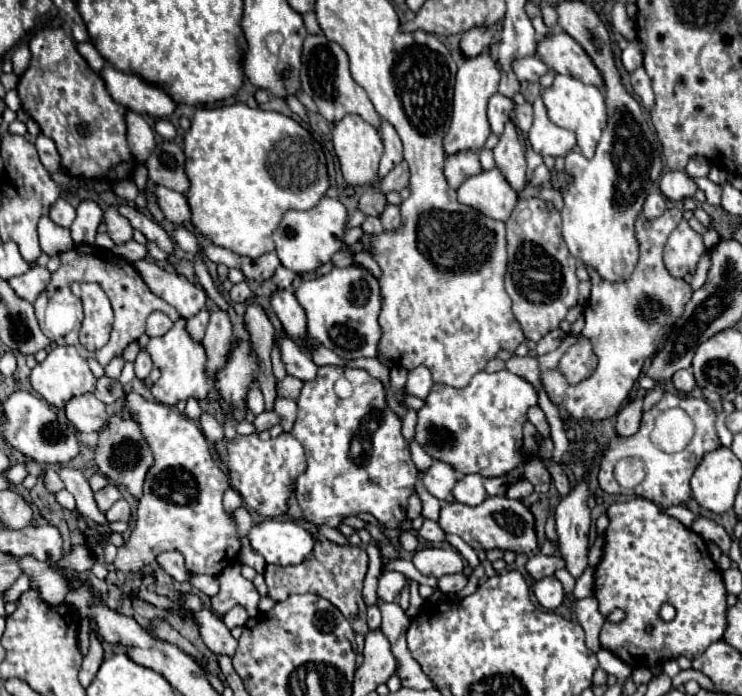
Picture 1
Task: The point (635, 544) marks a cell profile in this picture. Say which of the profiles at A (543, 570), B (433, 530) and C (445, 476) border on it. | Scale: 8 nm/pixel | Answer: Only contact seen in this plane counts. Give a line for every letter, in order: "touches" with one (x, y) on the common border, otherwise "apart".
A: apart
B: apart
C: apart

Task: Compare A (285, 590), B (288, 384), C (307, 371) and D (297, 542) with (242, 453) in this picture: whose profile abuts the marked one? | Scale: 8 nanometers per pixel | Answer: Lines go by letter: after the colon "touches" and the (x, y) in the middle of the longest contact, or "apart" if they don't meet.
A: apart
B: apart
C: apart
D: touches (272, 517)

